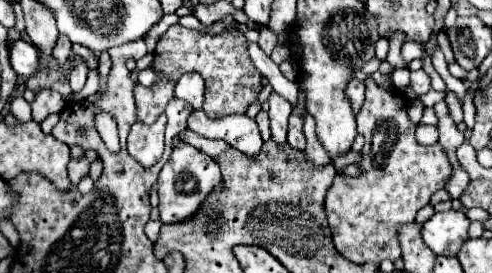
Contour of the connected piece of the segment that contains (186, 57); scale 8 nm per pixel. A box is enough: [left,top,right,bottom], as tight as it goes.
[134,24,262,125]

